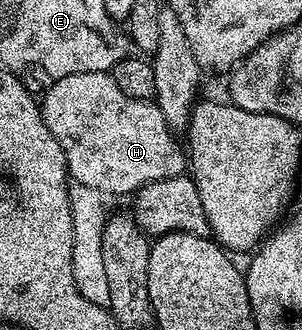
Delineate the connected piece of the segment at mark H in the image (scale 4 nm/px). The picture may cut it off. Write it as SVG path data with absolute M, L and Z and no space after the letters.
M104 71L100 73L72 73L72 77L60 77L53 80L49 86L50 88L43 95L40 95L42 119L48 125L52 137L56 137L56 141L60 141L60 149L64 149L66 170L73 182L91 186L92 189L100 191L103 196L109 197L109 195L126 195L129 191L136 193L152 181L171 179L172 177L183 174L187 170L187 156L184 154L183 148L182 151L178 148L178 143L174 140L177 138L164 121L164 113L160 113L157 102L149 99L133 99L132 97L128 97L128 93L120 93L120 85L116 85L114 78Z

